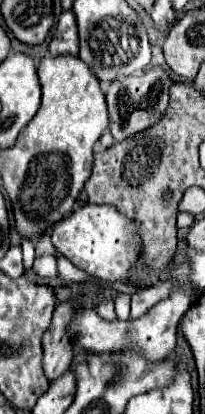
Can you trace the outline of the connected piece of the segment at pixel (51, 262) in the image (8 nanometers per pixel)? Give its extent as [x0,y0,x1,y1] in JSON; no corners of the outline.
[32,255,58,279]

